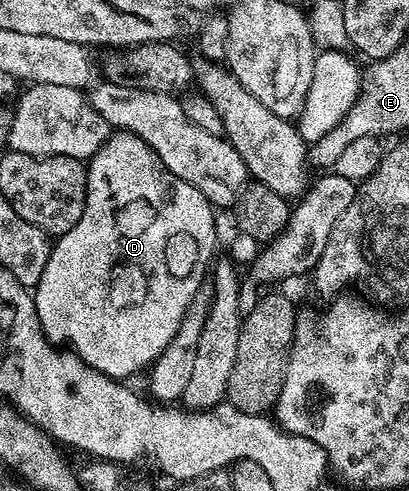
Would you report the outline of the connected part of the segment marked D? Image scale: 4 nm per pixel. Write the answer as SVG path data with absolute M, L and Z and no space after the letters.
M116 132L113 133L107 140L106 144L102 149L96 153L87 163L86 169L88 171L88 191L86 192L86 200L84 201L84 211L82 216L78 220L78 224L74 224L74 228L70 228L70 232L59 235L55 239L52 251L50 252L50 260L46 260L46 272L42 272L42 280L36 287L34 287L34 297L36 300L36 311L38 312L38 320L40 321L40 327L44 330L44 337L48 339L49 342L55 344L60 348L67 348L73 355L76 355L88 366L90 370L96 370L100 374L104 374L108 378L113 378L115 380L132 380L139 370L147 371L151 367L152 363L159 358L162 351L167 348L172 340L174 340L174 334L178 332L180 325L182 324L182 318L186 316L186 312L190 308L190 304L194 300L194 296L200 289L205 285L206 275L209 273L210 267L213 265L214 257L212 258L212 253L216 250L216 218L212 213L214 213L214 207L208 202L206 196L197 190L186 180L178 179L169 172L163 164L160 162L159 157L143 142L138 136L129 133Z

